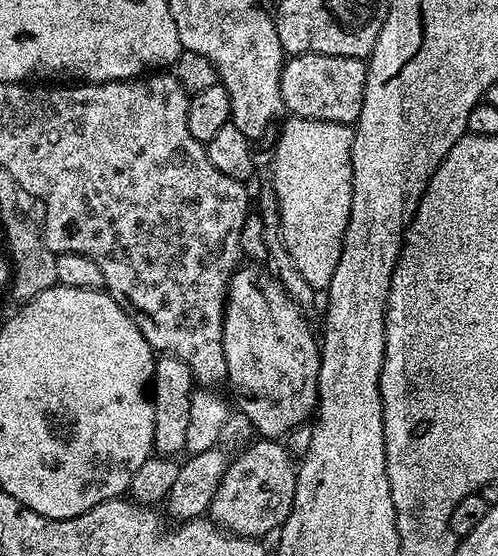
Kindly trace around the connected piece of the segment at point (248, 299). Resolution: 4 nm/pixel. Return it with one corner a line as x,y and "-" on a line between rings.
241,265
236,268
230,285
228,286
228,302
224,308
224,328
222,329
222,345
226,353
226,369
228,370
227,386
232,386
232,391
236,394
236,403
244,410
246,418
252,422
252,427
260,437
284,437
291,431
294,425
309,422
310,413
316,409
316,369
318,366
318,343
317,340
308,339
308,327
304,323
300,323
301,308
295,306
291,299
284,294
282,284
277,282
277,278
273,274
262,273
260,275
259,266

